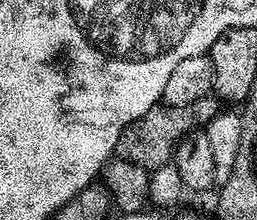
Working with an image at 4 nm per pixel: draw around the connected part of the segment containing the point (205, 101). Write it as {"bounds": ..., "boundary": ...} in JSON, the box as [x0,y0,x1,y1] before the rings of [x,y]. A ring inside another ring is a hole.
{"bounds":[116,94,219,170],"boundary":[[[213,94],[199,98],[199,102],[187,106],[171,106],[162,102],[121,131],[116,155],[127,162],[135,162],[135,166],[143,166],[146,170],[161,168],[172,161],[177,143],[194,129],[204,129],[211,118],[217,116],[218,111],[219,101]]]}

